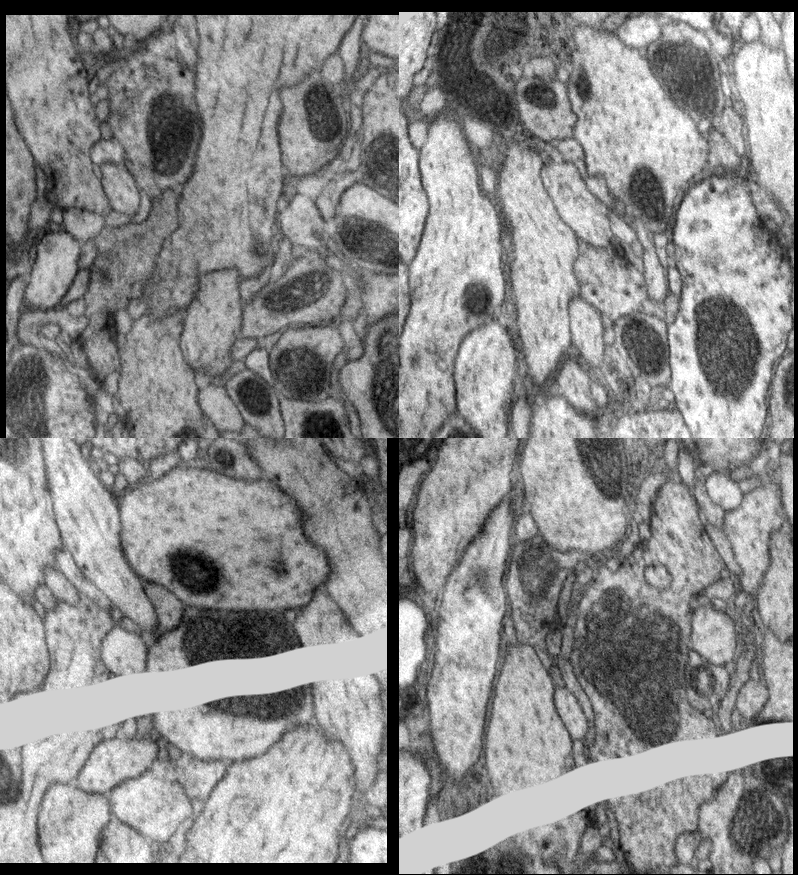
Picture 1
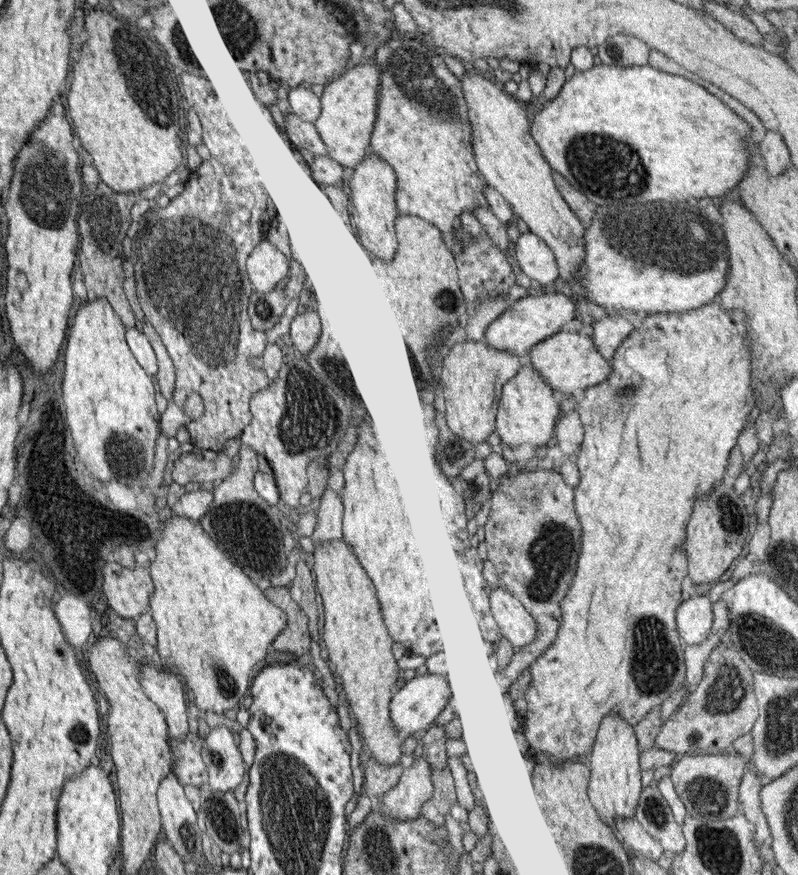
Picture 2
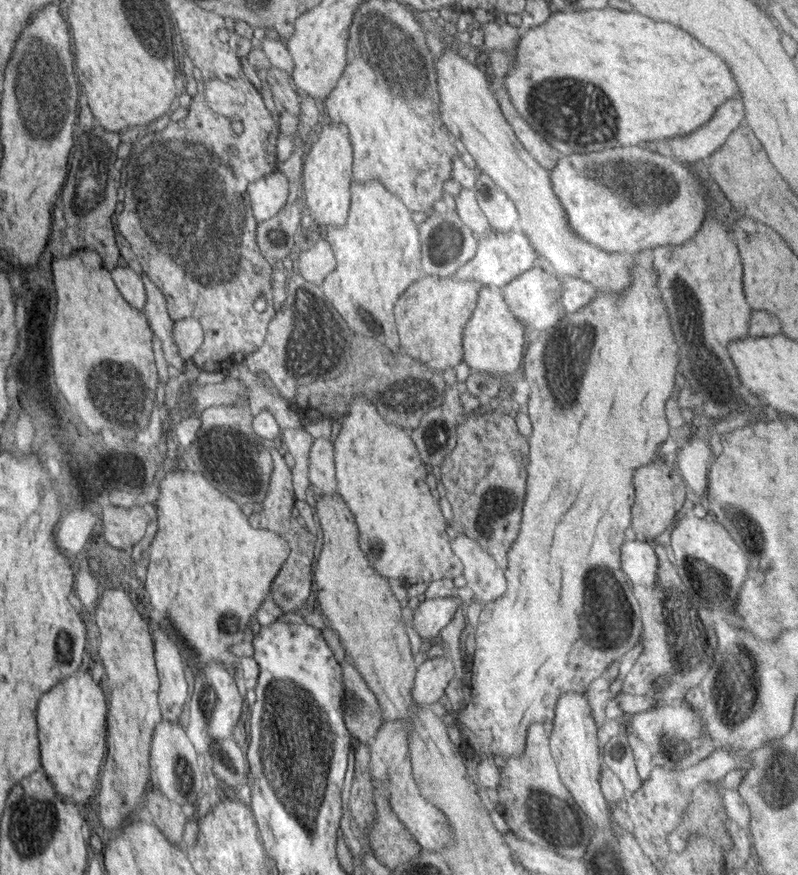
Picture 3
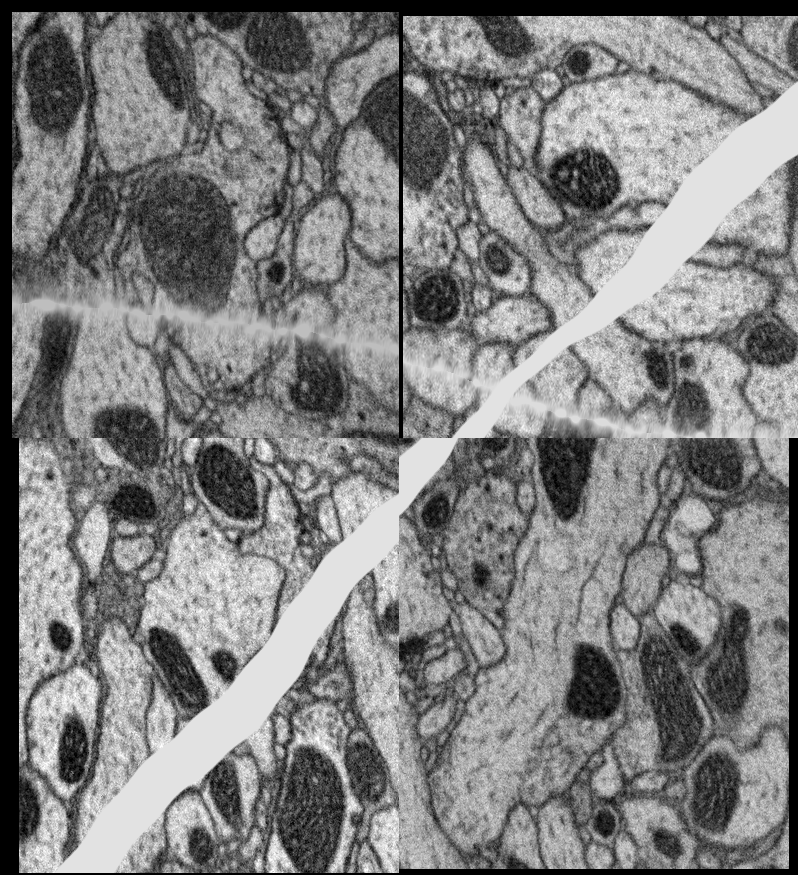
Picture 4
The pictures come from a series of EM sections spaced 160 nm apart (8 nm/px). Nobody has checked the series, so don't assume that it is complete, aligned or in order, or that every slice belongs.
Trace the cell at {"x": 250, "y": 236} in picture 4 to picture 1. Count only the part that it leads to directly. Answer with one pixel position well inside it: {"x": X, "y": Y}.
{"x": 713, "y": 637}

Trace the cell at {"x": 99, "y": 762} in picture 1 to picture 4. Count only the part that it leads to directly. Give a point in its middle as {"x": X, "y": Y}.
{"x": 514, "y": 319}

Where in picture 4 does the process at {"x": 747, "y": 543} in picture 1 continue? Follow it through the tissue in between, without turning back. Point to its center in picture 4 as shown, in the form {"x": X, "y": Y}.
{"x": 350, "y": 81}

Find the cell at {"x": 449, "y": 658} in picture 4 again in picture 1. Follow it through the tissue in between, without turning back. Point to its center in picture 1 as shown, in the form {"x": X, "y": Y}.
{"x": 56, "y": 265}

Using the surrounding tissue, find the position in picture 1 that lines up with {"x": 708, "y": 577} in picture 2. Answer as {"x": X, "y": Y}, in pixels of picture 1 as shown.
{"x": 301, "y": 175}

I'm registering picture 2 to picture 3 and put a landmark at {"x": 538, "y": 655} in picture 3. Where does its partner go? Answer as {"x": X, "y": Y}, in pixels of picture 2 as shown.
{"x": 577, "y": 708}

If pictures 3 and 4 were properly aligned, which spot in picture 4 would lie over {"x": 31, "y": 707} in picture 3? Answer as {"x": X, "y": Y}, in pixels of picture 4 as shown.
{"x": 24, "y": 722}

